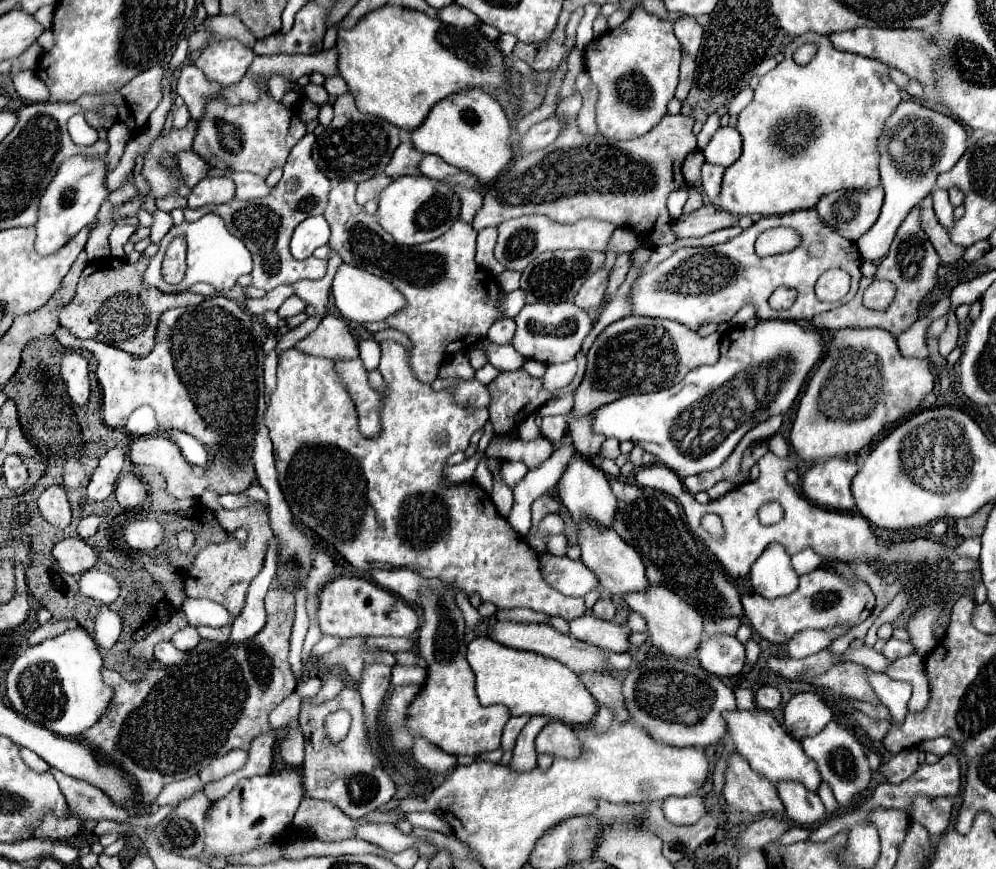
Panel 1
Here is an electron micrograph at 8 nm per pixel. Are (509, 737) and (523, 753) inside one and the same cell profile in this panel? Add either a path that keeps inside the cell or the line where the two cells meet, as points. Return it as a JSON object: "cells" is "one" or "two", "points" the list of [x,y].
{"cells":"two","points":[[512,752],[516,740],[518,739],[520,732],[522,731],[522,728],[524,728],[524,726],[530,721],[530,717]]}

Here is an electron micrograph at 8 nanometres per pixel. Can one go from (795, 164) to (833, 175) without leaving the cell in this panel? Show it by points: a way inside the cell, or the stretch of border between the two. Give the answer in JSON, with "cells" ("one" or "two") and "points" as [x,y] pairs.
{"cells":"one","points":[[814,166]]}

